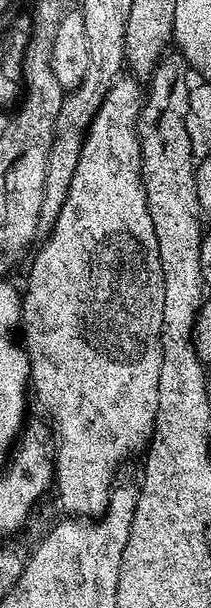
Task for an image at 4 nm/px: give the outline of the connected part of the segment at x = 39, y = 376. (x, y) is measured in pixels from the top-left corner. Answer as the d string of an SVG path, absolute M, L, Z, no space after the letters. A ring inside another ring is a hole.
M122 75L118 81L112 83L112 89L108 91L108 95L104 99L104 103L100 103L100 111L96 111L96 115L90 121L90 128L86 130L86 138L82 144L80 151L80 161L76 163L76 171L72 175L72 187L68 187L68 195L64 199L64 205L60 207L60 213L54 224L54 228L49 230L46 242L42 245L42 250L34 257L34 262L30 265L30 278L26 281L26 293L21 294L22 299L22 320L20 322L20 341L26 350L26 354L30 356L30 385L38 392L40 400L46 404L46 409L50 412L48 416L49 424L52 426L52 437L58 446L52 449L54 454L54 479L56 482L56 493L58 489L58 501L62 504L63 514L69 515L74 519L97 519L102 516L102 512L108 507L110 502L110 490L116 484L114 476L118 473L118 468L129 459L133 453L141 454L145 450L152 431L154 430L154 420L156 419L156 391L160 391L160 359L162 358L162 320L164 319L164 271L160 267L160 247L156 247L156 231L152 231L152 215L148 215L148 199L144 195L144 183L140 175L140 139L138 138L138 113L142 109L144 100L143 88L139 85L133 76Z

